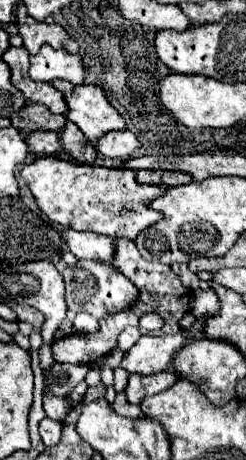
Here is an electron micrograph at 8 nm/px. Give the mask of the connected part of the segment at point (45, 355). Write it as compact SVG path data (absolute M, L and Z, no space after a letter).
M43 345L39 349L39 359L41 359L43 375L47 375L47 369L51 369L51 365L55 365L55 359L53 359L53 353L51 353L51 345Z

